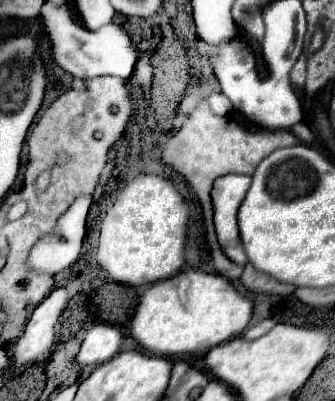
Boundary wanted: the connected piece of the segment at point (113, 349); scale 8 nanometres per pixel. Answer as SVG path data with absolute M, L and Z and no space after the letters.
M105 322L93 324L87 330L87 336L81 344L81 350L77 354L77 362L97 366L97 364L111 360L119 352L121 338L123 338L123 334L119 328L105 324Z

